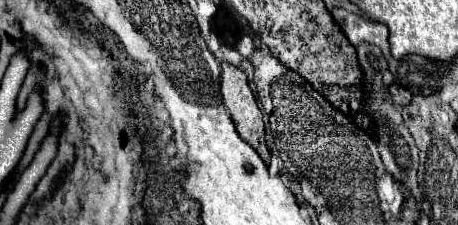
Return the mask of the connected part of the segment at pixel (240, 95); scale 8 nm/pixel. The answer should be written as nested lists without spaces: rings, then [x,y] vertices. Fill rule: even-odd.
[[[222,61],[222,77],[220,77],[220,93],[222,103],[230,111],[230,117],[236,125],[238,135],[256,149],[264,163],[270,161],[270,151],[264,141],[264,121],[262,111],[256,105],[254,93],[248,87],[246,73],[238,67]]]

